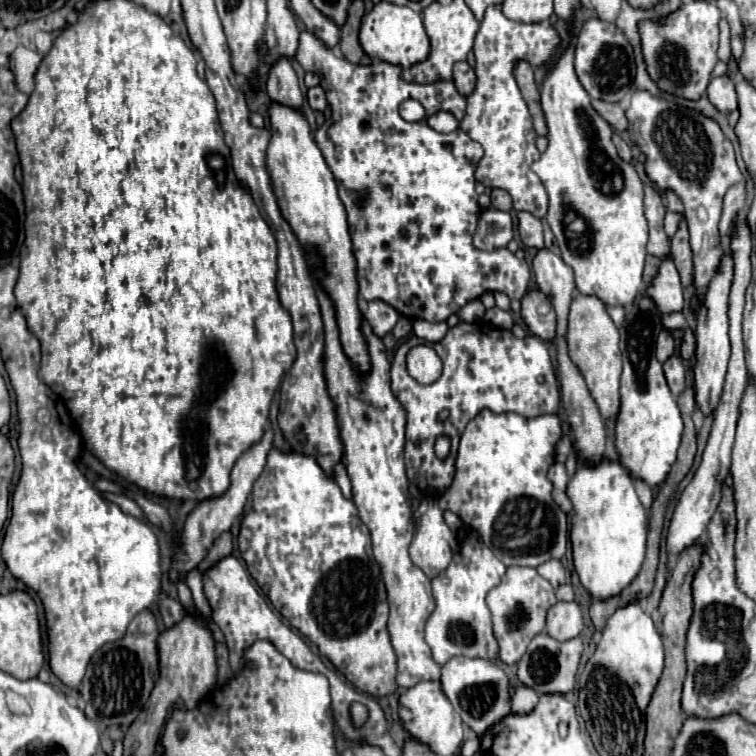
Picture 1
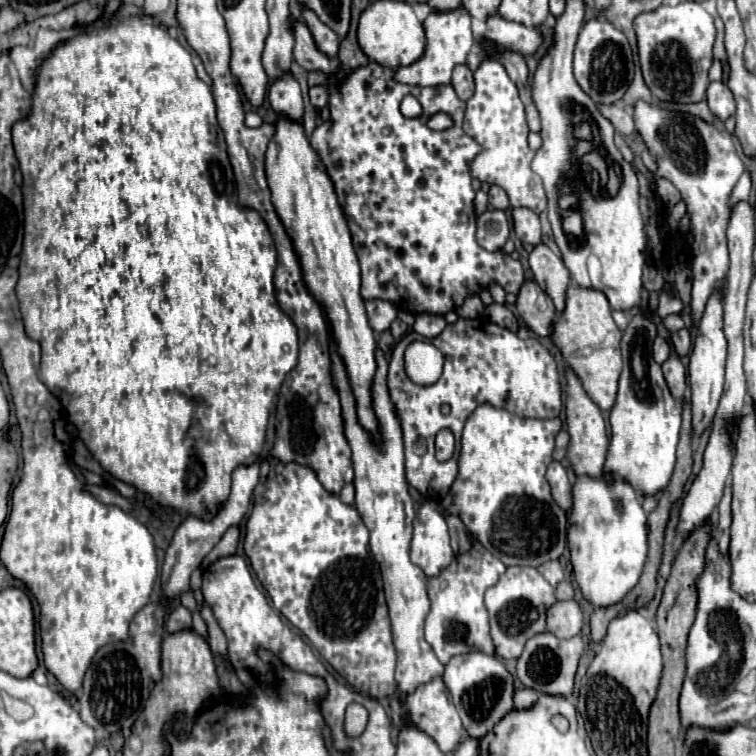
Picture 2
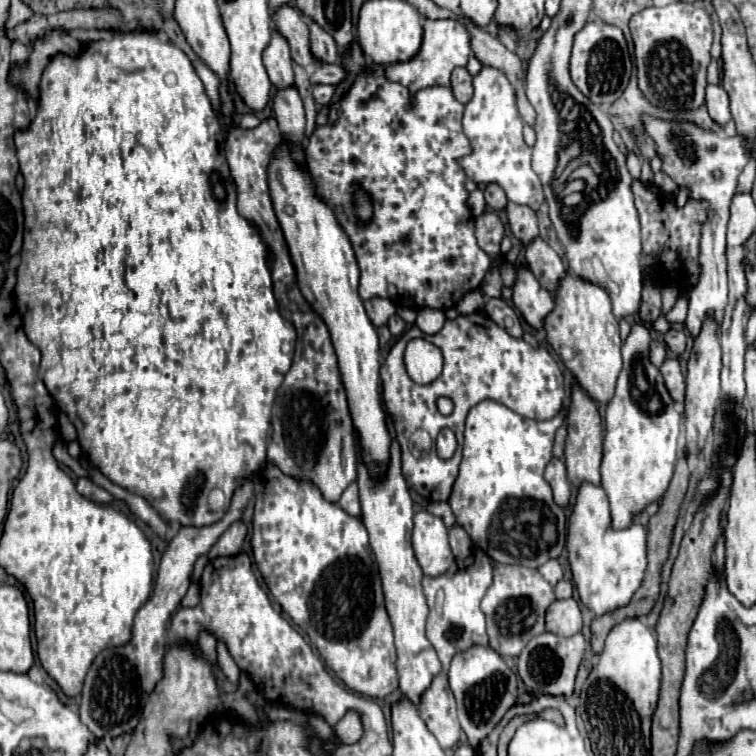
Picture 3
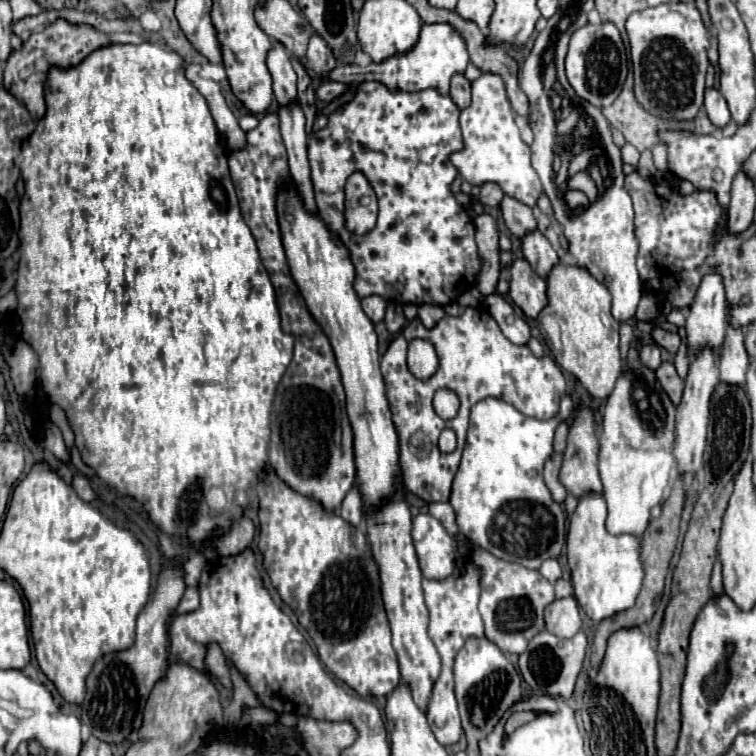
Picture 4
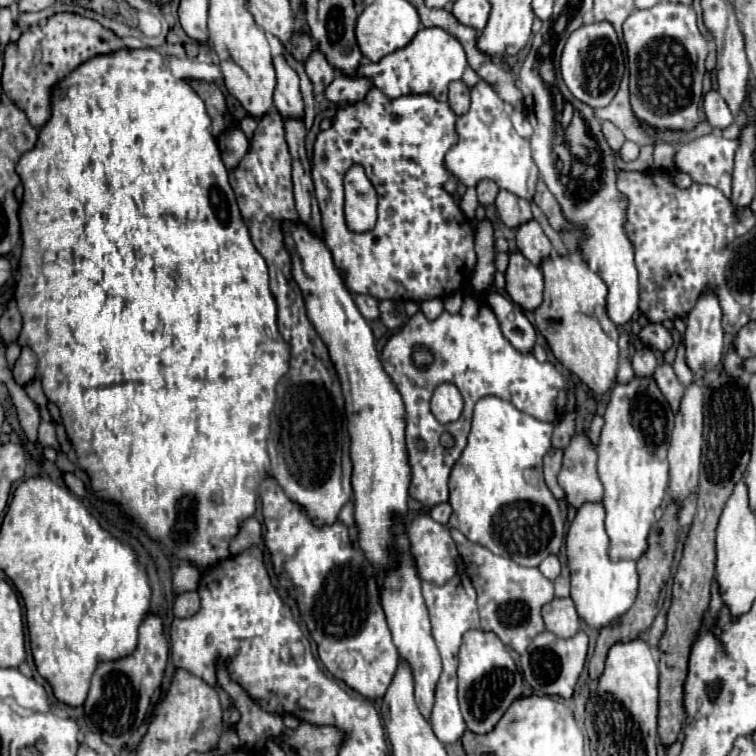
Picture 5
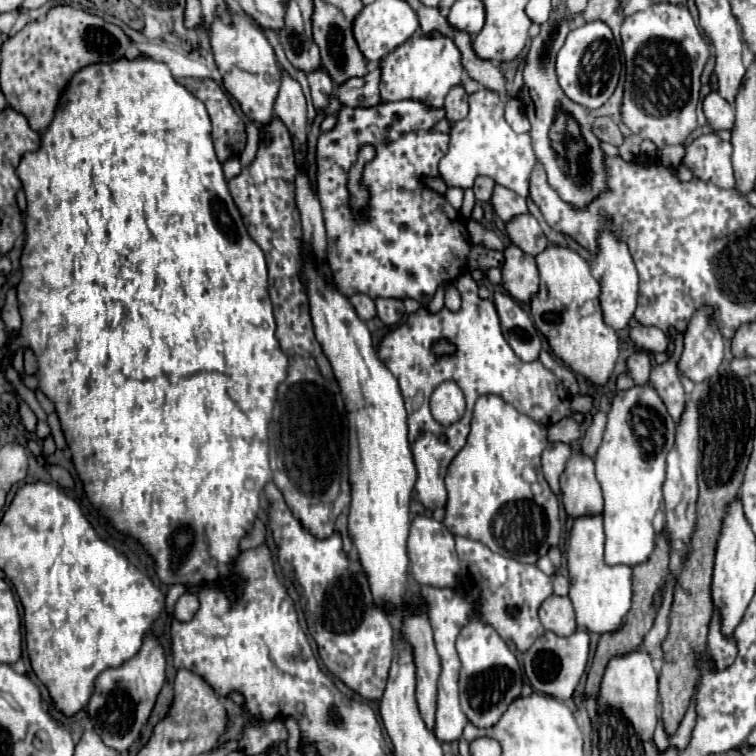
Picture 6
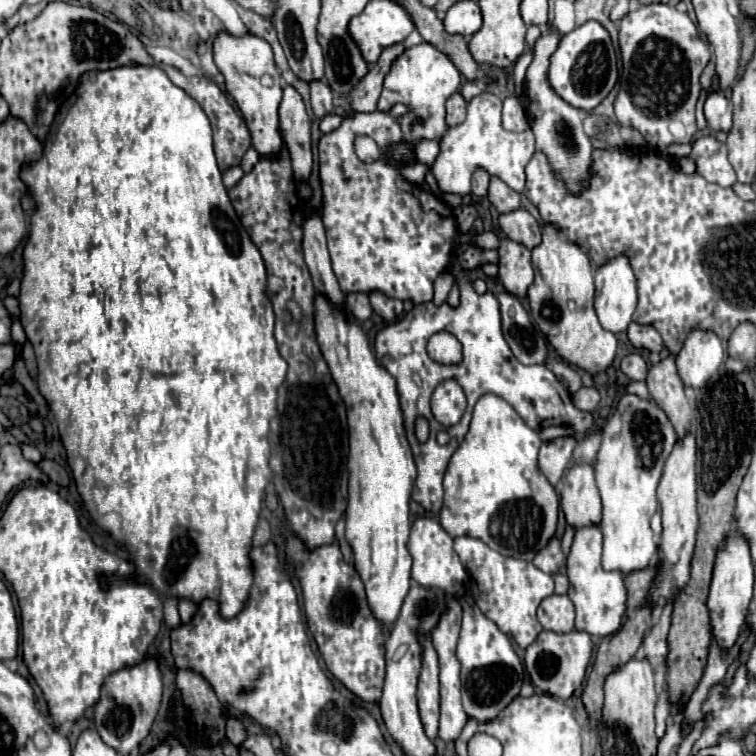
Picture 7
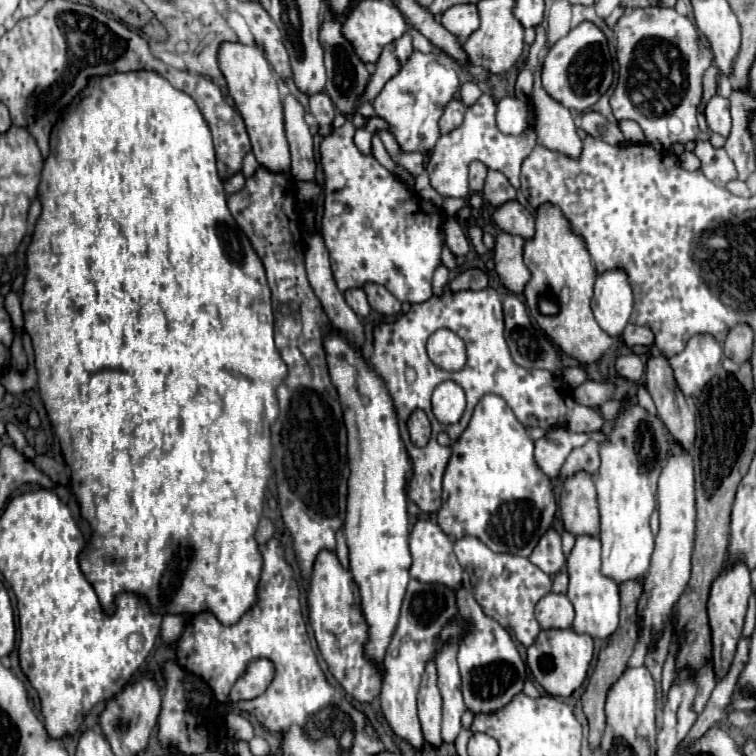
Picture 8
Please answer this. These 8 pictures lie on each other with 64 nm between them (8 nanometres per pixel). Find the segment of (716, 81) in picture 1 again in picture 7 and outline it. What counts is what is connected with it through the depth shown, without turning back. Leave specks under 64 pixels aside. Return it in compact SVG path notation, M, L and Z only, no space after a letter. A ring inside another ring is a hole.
M712 92L706 98L704 114L712 132L728 132L732 128L732 102L722 92Z

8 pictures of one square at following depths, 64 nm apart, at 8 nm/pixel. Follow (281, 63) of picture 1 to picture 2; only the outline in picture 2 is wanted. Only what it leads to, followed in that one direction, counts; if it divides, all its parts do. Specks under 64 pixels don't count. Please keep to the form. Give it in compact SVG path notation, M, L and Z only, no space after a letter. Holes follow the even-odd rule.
M286 74L286 78L278 78L278 82L272 82L268 100L278 116L288 118L292 122L302 120L302 114L304 114L302 94L300 94L300 86L292 78L292 74Z

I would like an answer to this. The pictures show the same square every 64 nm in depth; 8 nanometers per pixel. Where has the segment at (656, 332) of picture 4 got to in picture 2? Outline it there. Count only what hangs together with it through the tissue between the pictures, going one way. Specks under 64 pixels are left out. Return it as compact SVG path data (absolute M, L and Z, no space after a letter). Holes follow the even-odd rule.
M686 328L674 332L674 334L670 336L670 342L672 342L674 350L678 352L678 356L686 356L686 354L690 352L690 332L688 332Z

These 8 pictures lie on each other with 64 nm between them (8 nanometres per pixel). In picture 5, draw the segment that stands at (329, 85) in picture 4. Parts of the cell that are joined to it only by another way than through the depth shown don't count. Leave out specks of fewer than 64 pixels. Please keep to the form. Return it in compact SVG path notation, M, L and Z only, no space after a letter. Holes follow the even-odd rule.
M336 76L334 82L326 88L326 98L336 104L356 104L362 102L372 88L374 84L370 78Z

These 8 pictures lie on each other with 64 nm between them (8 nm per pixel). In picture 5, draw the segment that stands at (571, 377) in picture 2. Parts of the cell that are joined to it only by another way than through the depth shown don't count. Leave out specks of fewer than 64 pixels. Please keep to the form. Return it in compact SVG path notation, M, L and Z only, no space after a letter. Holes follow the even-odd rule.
M584 434L572 438L564 450L564 464L558 476L570 506L580 508L586 502L602 502L602 484L596 474L596 452Z

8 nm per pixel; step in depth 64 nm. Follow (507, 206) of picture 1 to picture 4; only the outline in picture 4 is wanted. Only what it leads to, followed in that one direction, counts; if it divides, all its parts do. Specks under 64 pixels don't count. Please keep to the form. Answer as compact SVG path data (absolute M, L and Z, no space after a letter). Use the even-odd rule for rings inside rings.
M486 182L486 184L482 184L482 188L480 188L480 196L478 196L478 200L480 200L484 206L500 206L502 196L504 196L504 192L500 190L498 184Z

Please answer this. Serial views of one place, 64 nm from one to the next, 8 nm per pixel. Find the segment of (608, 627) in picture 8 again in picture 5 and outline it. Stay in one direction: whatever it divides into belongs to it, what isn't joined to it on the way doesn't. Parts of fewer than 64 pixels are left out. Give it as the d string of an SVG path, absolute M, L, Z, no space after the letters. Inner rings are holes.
M584 504L578 508L566 536L566 556L572 582L570 598L582 622L600 630L630 610L638 592L636 562L610 562L602 504Z

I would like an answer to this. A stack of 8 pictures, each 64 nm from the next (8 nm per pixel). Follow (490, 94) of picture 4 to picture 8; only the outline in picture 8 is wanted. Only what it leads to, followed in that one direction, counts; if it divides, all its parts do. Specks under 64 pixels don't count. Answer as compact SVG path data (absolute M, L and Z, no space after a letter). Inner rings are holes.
M480 96L478 102L466 110L466 118L460 128L452 130L438 138L436 146L428 156L428 174L430 186L444 198L468 198L468 164L472 160L482 160L488 168L500 170L506 174L514 188L520 188L520 166L522 160L532 152L536 146L536 134L520 134L520 136L506 136L496 128L496 102L490 96Z

